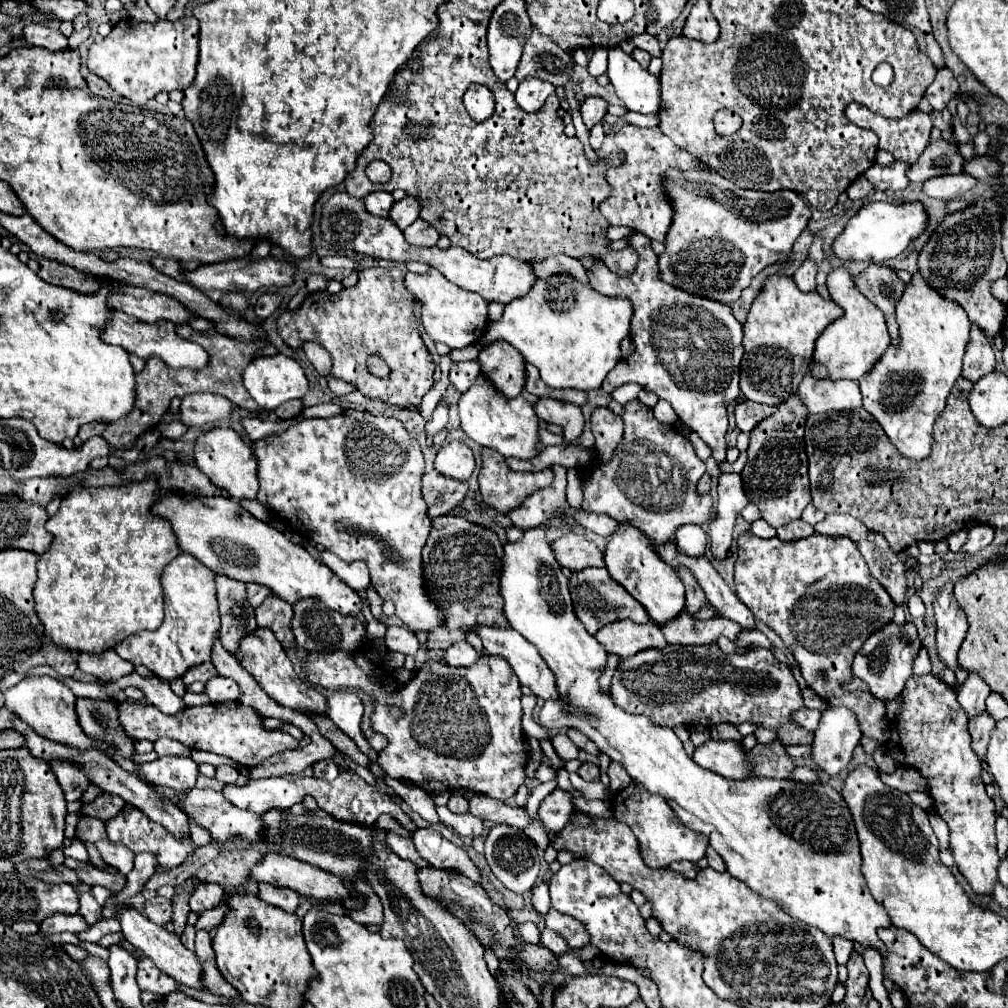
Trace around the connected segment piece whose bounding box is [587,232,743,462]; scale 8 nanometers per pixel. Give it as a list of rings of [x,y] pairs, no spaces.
[[[635,232],[629,242],[639,252],[639,262],[631,276],[621,278],[597,260],[587,272],[589,282],[597,292],[613,298],[627,298],[633,304],[631,340],[635,344],[635,354],[621,360],[607,374],[603,390],[611,394],[621,384],[637,382],[641,388],[655,392],[661,400],[667,400],[675,414],[703,438],[703,442],[713,450],[711,456],[717,462],[723,462],[727,452],[727,406],[741,394],[741,324],[735,320],[727,304],[689,294],[663,282],[659,278],[657,254],[651,250],[651,240],[645,234]]]

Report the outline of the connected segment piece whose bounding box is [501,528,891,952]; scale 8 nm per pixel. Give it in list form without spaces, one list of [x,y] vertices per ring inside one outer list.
[[[525,530],[523,540],[513,544],[509,542],[503,548],[505,566],[501,572],[501,596],[505,600],[505,616],[511,628],[539,650],[541,658],[557,680],[559,698],[545,701],[539,712],[539,724],[549,730],[563,726],[583,732],[599,746],[599,750],[607,752],[611,760],[621,762],[633,782],[641,782],[651,794],[663,796],[689,830],[707,836],[709,846],[725,860],[729,874],[733,874],[741,882],[747,882],[747,886],[751,886],[751,890],[755,890],[763,898],[775,900],[777,906],[781,906],[781,910],[785,910],[795,920],[807,922],[823,930],[827,936],[847,936],[847,940],[855,940],[863,946],[875,946],[879,952],[883,952],[883,944],[877,938],[877,928],[891,926],[891,922],[883,906],[873,900],[861,874],[859,842],[853,830],[849,808],[845,808],[841,794],[835,792],[829,784],[799,784],[789,778],[777,780],[751,776],[745,780],[729,780],[719,774],[711,774],[709,770],[691,762],[691,758],[683,750],[681,740],[669,726],[659,726],[643,714],[629,714],[621,710],[613,702],[611,692],[601,690],[599,678],[607,666],[607,652],[575,616],[569,594],[569,580],[557,566],[553,552],[545,542],[543,530]]]

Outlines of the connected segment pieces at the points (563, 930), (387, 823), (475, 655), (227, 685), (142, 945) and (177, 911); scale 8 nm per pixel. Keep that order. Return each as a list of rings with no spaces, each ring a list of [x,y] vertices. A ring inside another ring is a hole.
[[[549,910],[545,914],[545,926],[563,936],[569,948],[581,948],[590,944],[589,933],[585,930],[585,926],[579,924],[575,918],[569,918],[557,910]]]
[[[382,814],[375,824],[372,825],[374,828],[388,828],[395,829],[395,832],[404,838],[412,838],[413,832],[404,829],[391,815]]]
[[[457,642],[453,644],[449,650],[447,650],[447,656],[445,656],[445,662],[449,666],[473,666],[477,660],[481,658],[481,654],[467,642]]]
[[[211,678],[205,684],[205,694],[211,702],[225,702],[225,700],[239,700],[239,686],[231,678]]]
[[[119,906],[117,918],[119,918],[119,922],[121,922],[121,930],[123,930],[123,934],[125,934],[125,940],[131,942],[135,948],[139,948],[147,958],[151,958],[153,964],[155,964],[163,974],[167,974],[167,976],[175,978],[177,982],[181,982],[181,984],[185,984],[185,986],[191,986],[191,988],[195,988],[195,990],[201,990],[201,988],[203,988],[201,982],[199,982],[199,978],[201,978],[201,964],[197,962],[195,952],[187,950],[187,948],[181,944],[181,940],[179,940],[177,934],[171,934],[171,932],[167,932],[163,926],[157,926],[157,924],[149,922],[143,914],[139,914],[137,910],[131,910],[131,908],[127,908],[127,906]]]
[[[185,886],[183,894],[173,900],[173,924],[175,924],[177,934],[181,934],[185,930],[185,920],[187,920],[187,914],[189,914],[187,900],[189,900],[191,892],[193,892],[193,886]]]

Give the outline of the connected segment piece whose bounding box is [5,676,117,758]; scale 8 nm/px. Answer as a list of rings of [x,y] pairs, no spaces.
[[[27,676],[17,686],[5,690],[5,704],[9,706],[9,710],[13,710],[13,714],[17,714],[23,722],[27,722],[39,736],[59,742],[63,746],[69,746],[77,752],[99,750],[107,758],[115,758],[117,748],[113,744],[107,744],[97,738],[89,738],[81,730],[81,724],[79,724],[79,718],[75,712],[75,702],[77,702],[77,696],[65,684],[61,684],[49,676]]]

